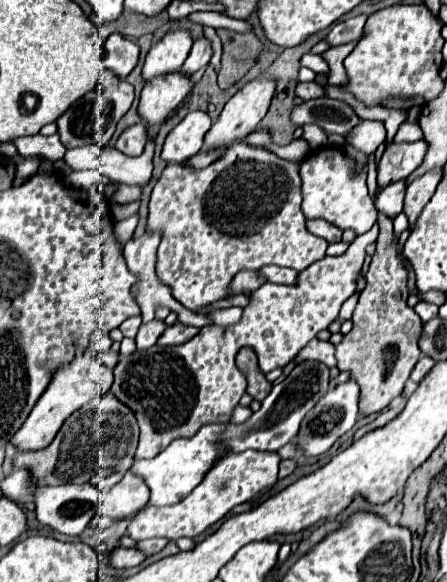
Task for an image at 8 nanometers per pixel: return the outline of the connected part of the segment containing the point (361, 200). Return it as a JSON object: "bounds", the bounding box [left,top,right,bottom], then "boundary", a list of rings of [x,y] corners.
{"bounds":[299,146,378,234],"boundary":[[[327,146],[319,150],[311,150],[303,162],[299,164],[299,176],[303,180],[303,214],[307,220],[311,218],[323,218],[341,230],[353,228],[357,234],[364,234],[377,221],[378,210],[374,205],[374,199],[367,192],[367,170],[369,162],[363,164],[363,168],[357,168],[353,158],[345,154],[339,146]]]}

